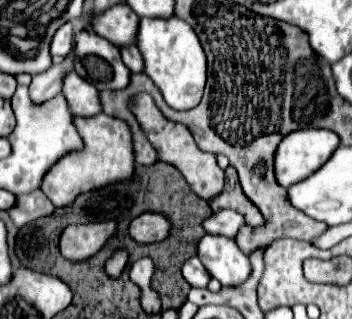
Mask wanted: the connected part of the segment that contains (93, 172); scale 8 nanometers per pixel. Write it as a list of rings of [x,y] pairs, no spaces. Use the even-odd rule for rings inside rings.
[[[106,114],[80,118],[72,116],[72,122],[84,142],[82,150],[74,150],[64,154],[42,178],[42,192],[52,200],[52,204],[64,206],[72,196],[78,196],[80,192],[90,192],[92,188],[100,188],[104,184],[116,182],[116,180],[128,180],[134,172],[134,160],[132,160],[132,138],[128,132],[128,126],[122,120],[116,120]]]

